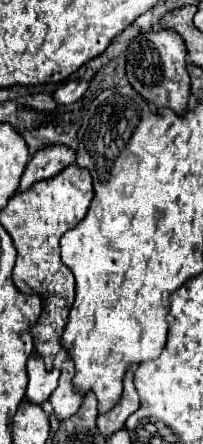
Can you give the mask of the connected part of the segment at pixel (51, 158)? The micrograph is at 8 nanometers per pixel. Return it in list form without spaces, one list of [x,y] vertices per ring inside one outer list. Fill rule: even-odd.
[[[48,145],[48,147],[42,147],[30,159],[30,163],[28,163],[28,167],[26,167],[24,175],[22,175],[18,191],[26,191],[36,181],[50,179],[50,177],[58,175],[62,169],[66,169],[72,163],[76,163],[76,151],[72,147],[68,147],[68,145]]]

